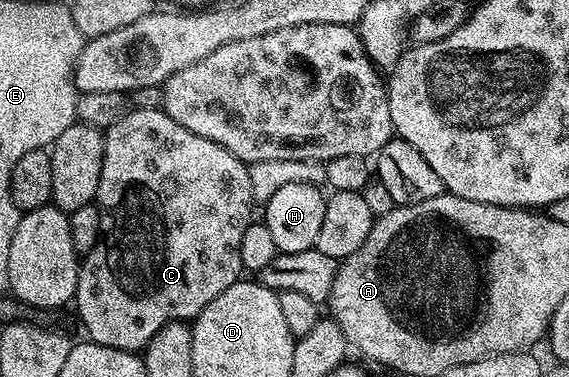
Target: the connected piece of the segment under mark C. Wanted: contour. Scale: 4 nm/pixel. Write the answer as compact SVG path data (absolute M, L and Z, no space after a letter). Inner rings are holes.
M162 108L156 110L135 110L128 109L114 124L106 127L105 152L101 164L101 180L99 181L99 193L97 205L101 216L101 228L99 238L92 250L86 251L79 268L79 279L73 299L73 307L79 313L83 326L87 329L86 337L97 344L105 344L109 348L118 350L129 350L132 352L142 351L149 344L149 340L162 326L171 322L194 320L208 304L225 288L229 288L237 281L240 281L244 273L241 264L241 236L245 236L245 228L253 221L251 206L256 205L253 196L253 184L251 183L251 172L248 163L240 160L237 156L213 139L199 136L189 128L185 128L173 116L169 116Z

